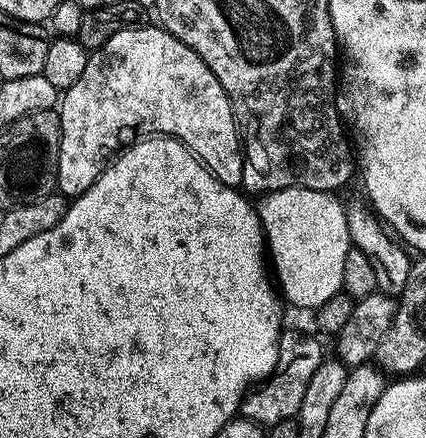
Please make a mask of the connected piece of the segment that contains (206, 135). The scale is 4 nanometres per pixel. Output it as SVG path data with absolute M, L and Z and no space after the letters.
M144 27L142 29L126 29L125 31L117 31L117 35L113 35L113 39L109 39L109 43L105 43L101 48L94 50L88 56L85 63L85 71L81 71L81 79L77 79L77 83L73 83L73 87L69 87L61 97L57 106L57 114L59 113L59 141L57 140L57 148L59 150L59 170L55 176L55 183L58 192L62 193L68 199L80 197L85 191L89 191L89 187L93 187L93 183L97 183L97 179L103 174L105 166L120 151L132 146L140 139L146 139L152 135L162 135L164 137L174 137L187 148L194 157L199 158L199 162L213 174L213 176L226 185L236 187L243 184L243 147L239 136L239 127L235 123L235 113L231 109L231 101L225 95L225 91L221 87L221 83L217 83L217 75L213 75L213 71L209 71L206 63L197 55L197 51L193 51L185 43L181 43L181 39L177 39L173 34L168 33L162 27Z

